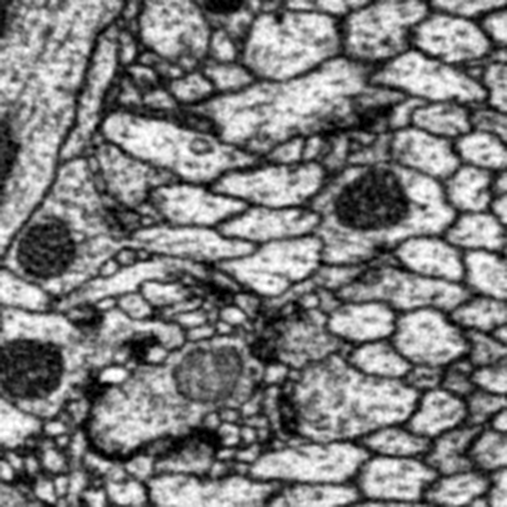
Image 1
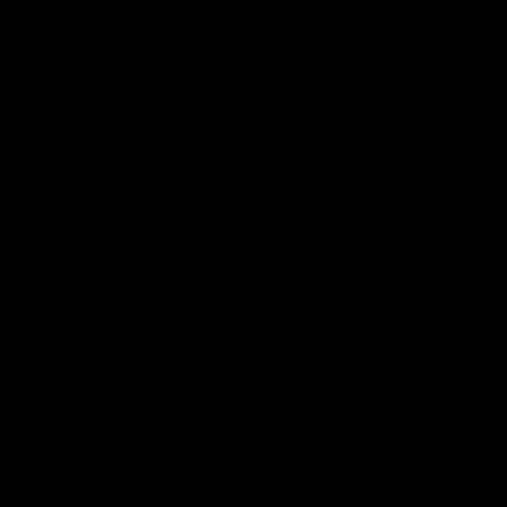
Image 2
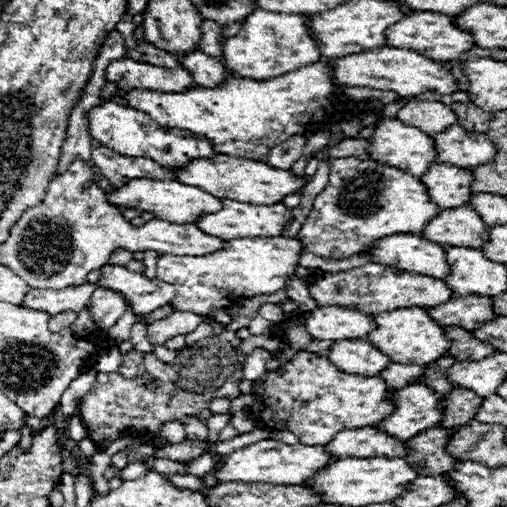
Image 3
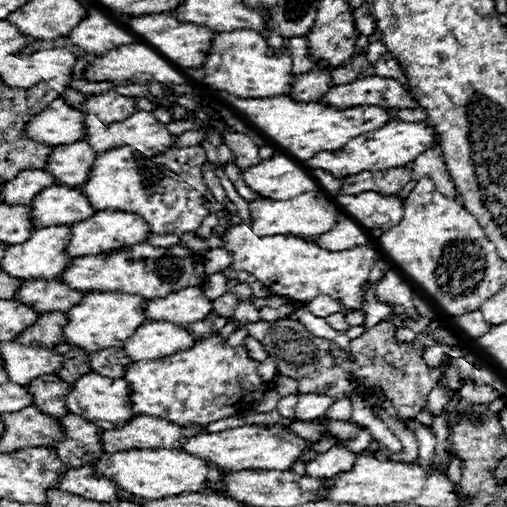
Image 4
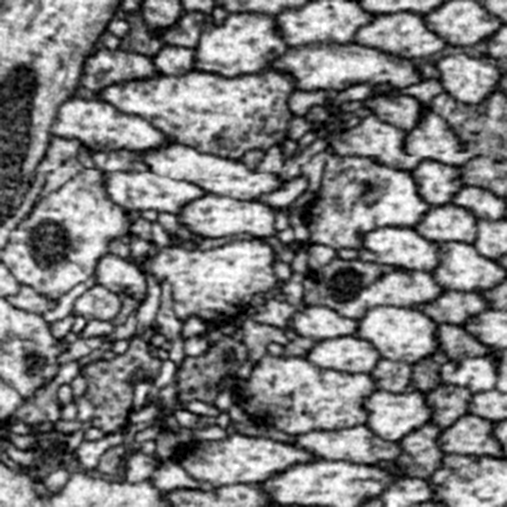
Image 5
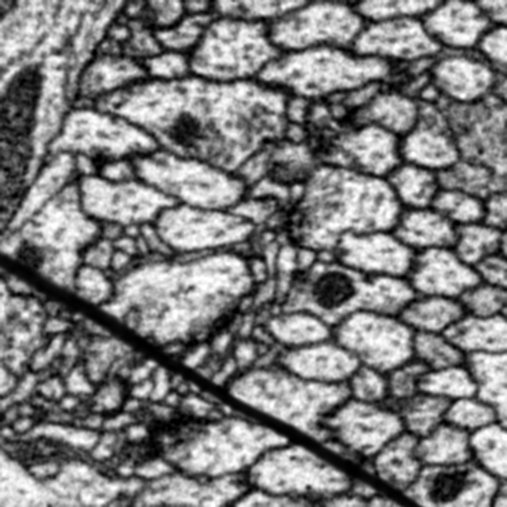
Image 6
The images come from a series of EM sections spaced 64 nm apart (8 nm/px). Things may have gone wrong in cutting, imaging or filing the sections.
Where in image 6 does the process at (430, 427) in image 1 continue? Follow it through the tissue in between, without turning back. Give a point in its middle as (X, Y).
(364, 427)

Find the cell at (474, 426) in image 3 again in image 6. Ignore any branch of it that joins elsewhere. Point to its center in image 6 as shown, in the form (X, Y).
(446, 445)

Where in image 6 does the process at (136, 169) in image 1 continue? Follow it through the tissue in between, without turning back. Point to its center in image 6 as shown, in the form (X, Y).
(117, 171)

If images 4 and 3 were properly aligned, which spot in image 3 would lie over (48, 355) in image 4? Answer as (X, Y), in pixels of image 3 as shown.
(453, 367)

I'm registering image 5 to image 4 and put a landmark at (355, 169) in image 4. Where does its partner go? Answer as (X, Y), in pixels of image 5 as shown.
(142, 151)

